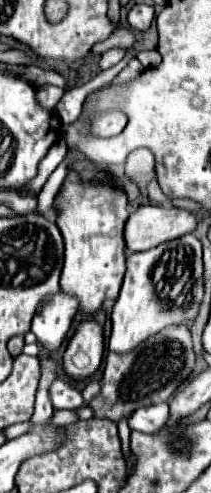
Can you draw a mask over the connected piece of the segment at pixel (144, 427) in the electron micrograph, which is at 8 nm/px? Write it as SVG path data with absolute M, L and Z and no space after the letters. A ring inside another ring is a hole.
M167 404L143 406L129 416L129 428L145 434L155 434L155 430L159 430L167 422L167 418L169 418Z

